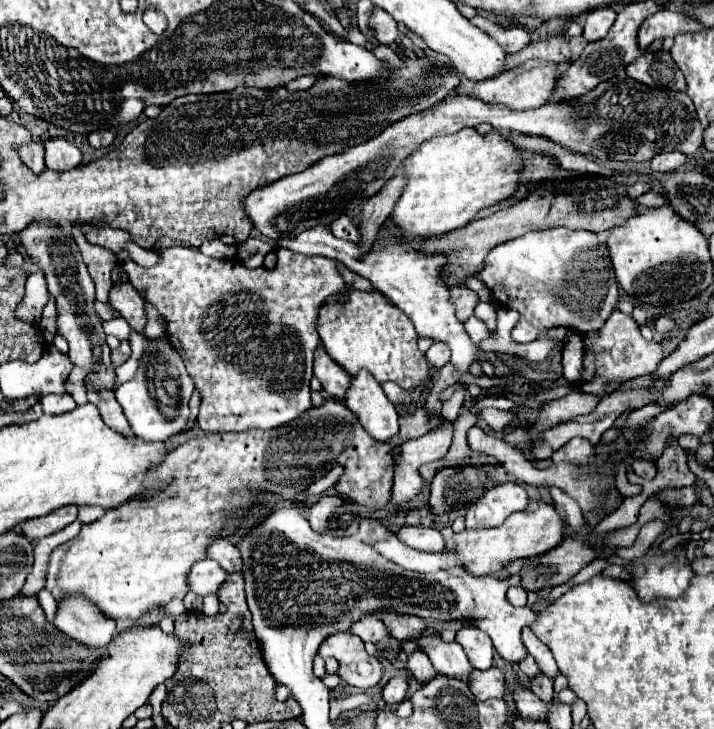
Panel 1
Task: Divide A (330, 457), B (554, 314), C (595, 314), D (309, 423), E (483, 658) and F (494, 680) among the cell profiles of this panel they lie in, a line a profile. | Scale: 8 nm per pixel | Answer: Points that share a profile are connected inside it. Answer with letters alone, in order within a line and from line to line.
A D
B C
E
F

